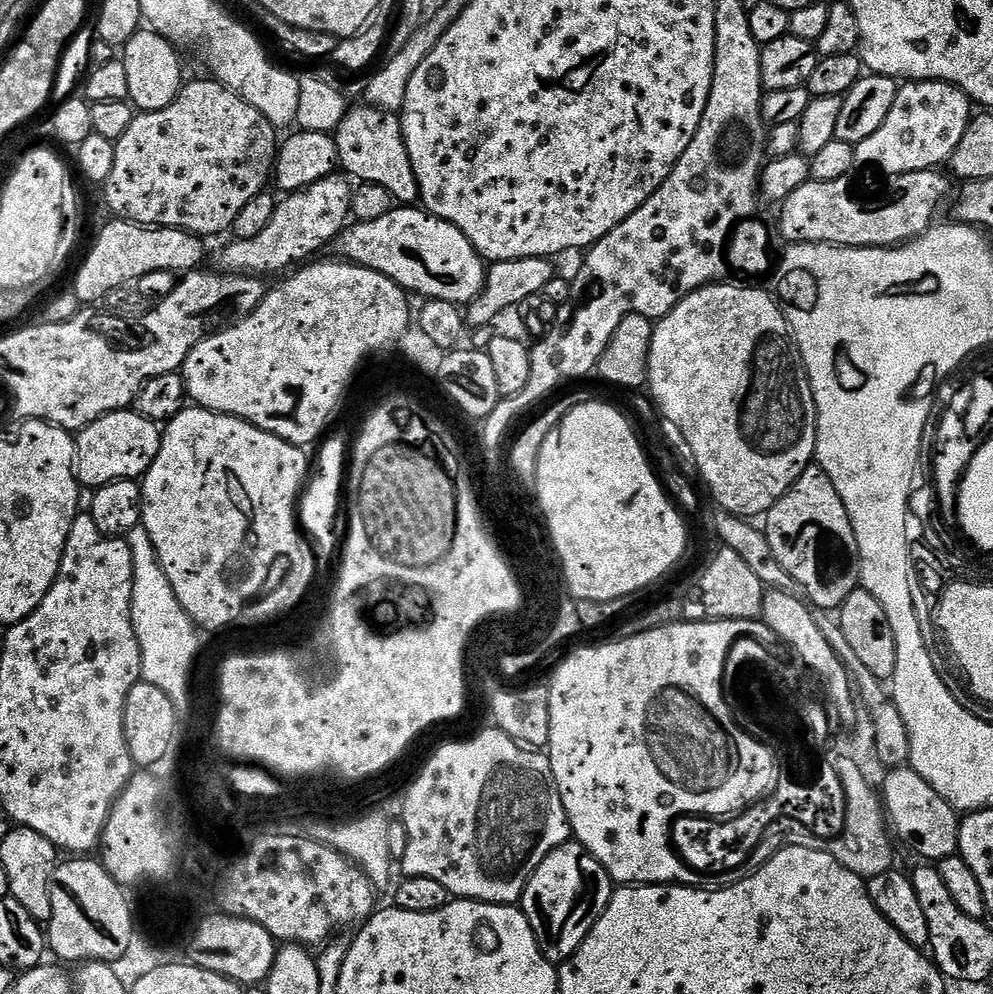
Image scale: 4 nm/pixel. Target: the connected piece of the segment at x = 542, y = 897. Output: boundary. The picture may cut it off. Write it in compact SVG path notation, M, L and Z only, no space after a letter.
M569 842L555 848L541 862L538 870L534 870L534 874L528 879L528 885L524 888L522 897L522 911L534 930L536 941L540 943L544 957L553 962L571 960L573 954L582 946L584 939L592 933L593 926L606 910L606 906L612 901L613 891L612 877L598 862L598 858L594 858L581 844Z

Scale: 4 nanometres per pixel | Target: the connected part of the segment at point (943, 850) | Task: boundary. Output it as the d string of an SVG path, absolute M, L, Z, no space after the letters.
M911 766L893 768L888 773L882 789L882 802L886 807L891 823L896 823L900 832L905 832L912 839L912 844L918 851L924 852L925 861L939 862L948 856L957 855L960 847L960 822L961 817L957 809L945 802L943 796L916 773Z

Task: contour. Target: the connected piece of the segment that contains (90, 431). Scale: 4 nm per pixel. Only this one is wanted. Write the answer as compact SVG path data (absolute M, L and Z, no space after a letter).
M121 410L108 412L93 424L79 429L76 441L76 478L85 489L95 490L106 486L115 480L139 481L150 470L154 458L160 449L162 428L157 421L147 420L146 417L135 410Z

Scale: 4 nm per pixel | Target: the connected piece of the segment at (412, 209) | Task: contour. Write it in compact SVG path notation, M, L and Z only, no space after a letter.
M396 206L377 220L361 220L353 223L345 227L344 231L336 237L335 248L337 257L380 272L409 293L417 292L418 295L428 300L445 300L457 306L471 304L484 289L484 282L488 279L486 261L476 251L470 238L466 238L466 234L462 234L458 226L439 220L438 217L429 214L420 206Z

